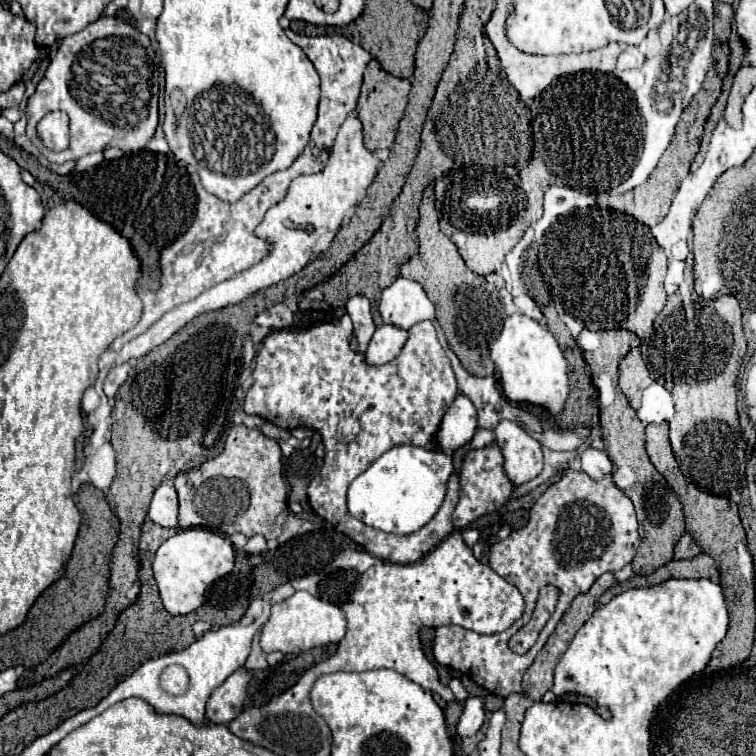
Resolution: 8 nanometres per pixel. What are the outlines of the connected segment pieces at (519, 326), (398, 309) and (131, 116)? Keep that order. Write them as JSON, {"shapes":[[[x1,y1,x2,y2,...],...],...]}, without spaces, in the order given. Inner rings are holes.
{"shapes":[[[514,313,504,321,500,337,490,349,490,357,500,373,502,395,512,403,532,403,546,409,552,417,562,413,570,395,568,361,558,347,554,335,534,319]],[[398,277,382,291,380,301,382,321,398,329,408,329,424,319,434,319,434,305,426,297,420,283]],[[100,17,100,21,66,37,50,61,44,79,26,105,28,137,48,161,60,163,104,151,108,145,128,153,140,151,152,141,158,127,158,75,160,71,150,39,118,17],[152,93,154,107,150,103],[56,109,70,115,70,147,62,153,46,149,36,133,36,123,48,111]]]}

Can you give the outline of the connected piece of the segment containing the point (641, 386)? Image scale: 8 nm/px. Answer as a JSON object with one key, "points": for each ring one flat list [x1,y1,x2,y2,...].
{"points":[[634,353,634,359,624,359,620,363,620,389,630,401,630,407,634,411,640,409,642,391,652,383,650,373,640,357,640,353]]}

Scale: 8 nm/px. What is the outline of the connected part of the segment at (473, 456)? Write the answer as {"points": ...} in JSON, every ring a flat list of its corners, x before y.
{"points":[[492,443,486,449,478,449,478,451,470,451,462,463,462,471,460,471,460,501,452,513,452,523,456,529,464,529,468,527,472,521,480,519,482,515,494,513,496,509,500,509,506,499,512,493,512,483,508,481,508,477,504,475,504,469,500,467,500,449,496,447,496,443]]}

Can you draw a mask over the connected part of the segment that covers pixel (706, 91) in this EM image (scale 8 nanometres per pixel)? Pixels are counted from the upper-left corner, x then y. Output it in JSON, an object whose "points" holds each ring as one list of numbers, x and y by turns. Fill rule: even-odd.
{"points":[[716,1,714,3,714,11,716,11,716,17,714,17,714,39,716,39,716,45,714,45,714,67,708,71,708,77,704,81,704,87,702,91,692,99,692,103,684,109,678,125,676,125,676,135,670,143,670,147,666,149,666,153,662,155,658,167,652,171,652,175,648,177,648,181,636,189,626,193,598,193,596,203,601,209,610,208,615,211,624,211,626,215,634,217,636,221,644,223,644,225,652,229,656,225,660,225,660,221,666,217,670,205,672,205,672,199,680,187,680,183,684,181,684,177,688,175,690,171,690,165,700,149,700,141,702,141,702,131,704,131,704,123,706,119,710,117,710,111,716,103,716,99,720,97,722,93,722,79,726,77,726,71,728,71,728,35,730,35,730,21,734,17,734,11,730,5,722,3,722,1]]}

